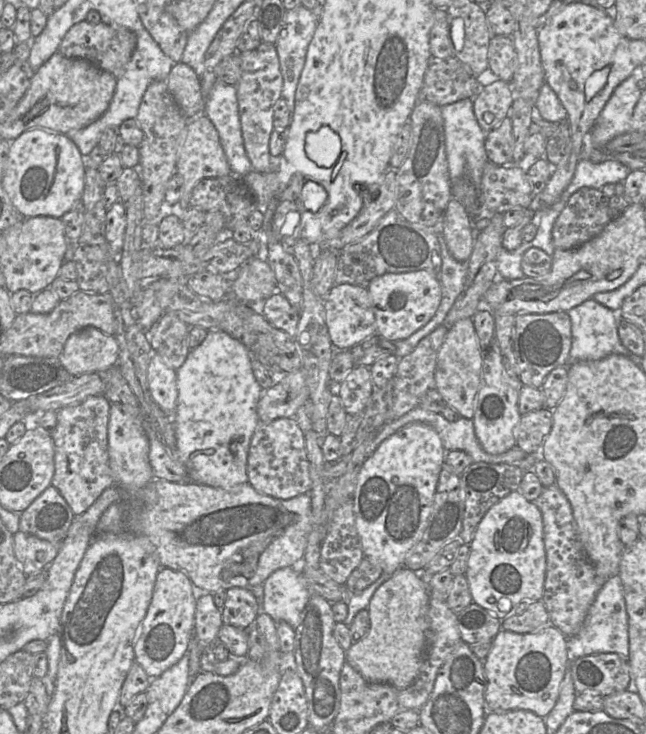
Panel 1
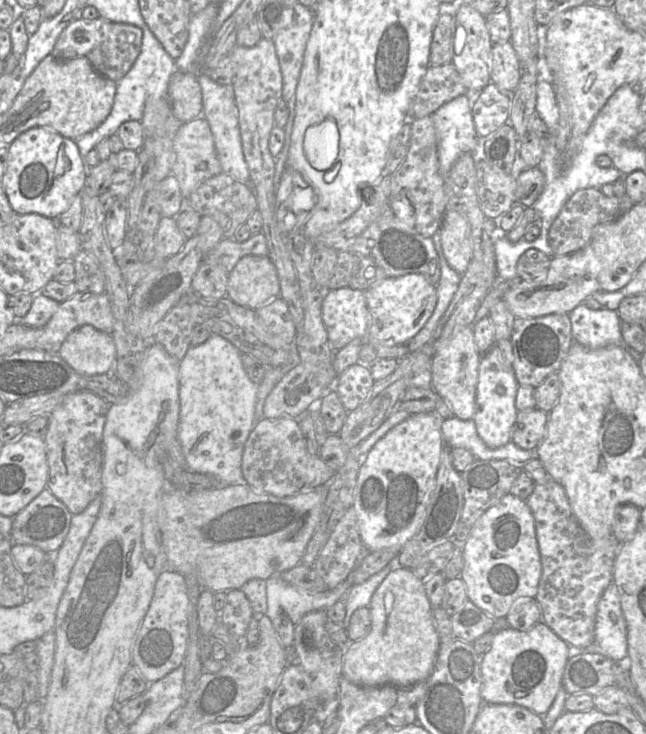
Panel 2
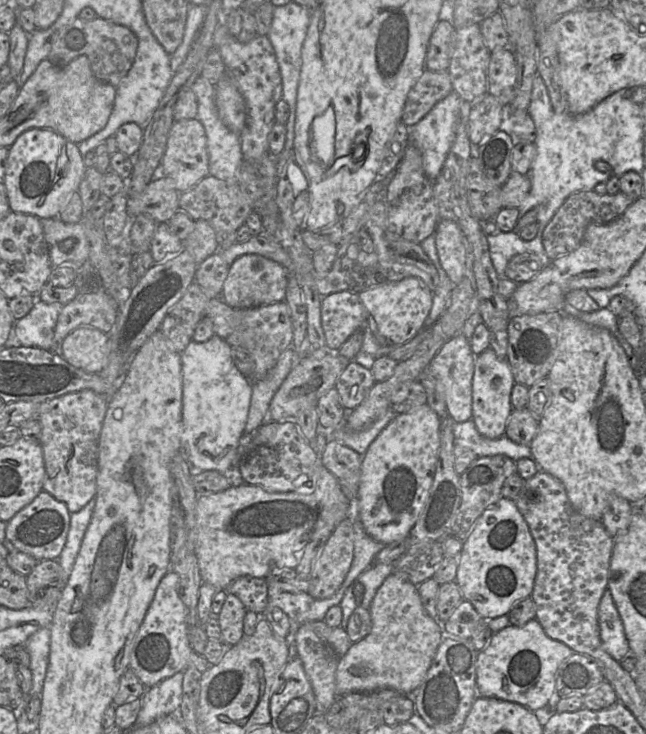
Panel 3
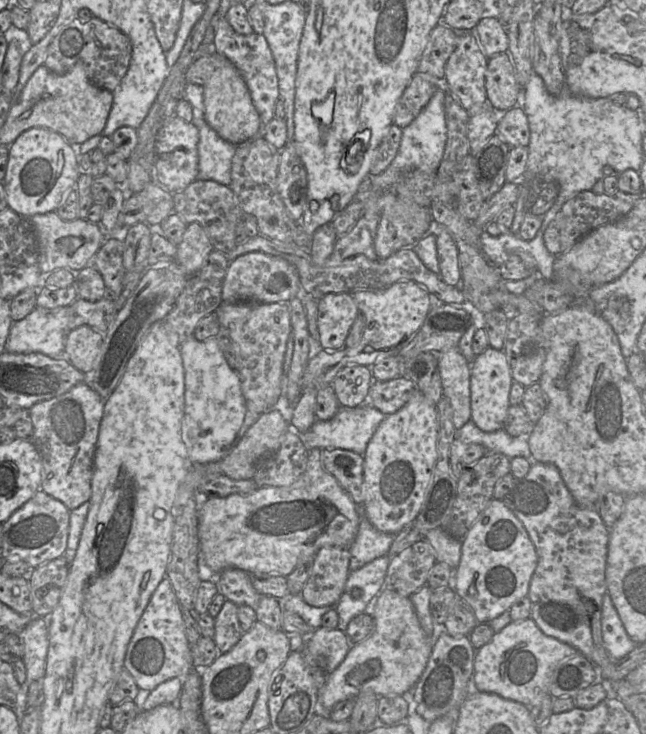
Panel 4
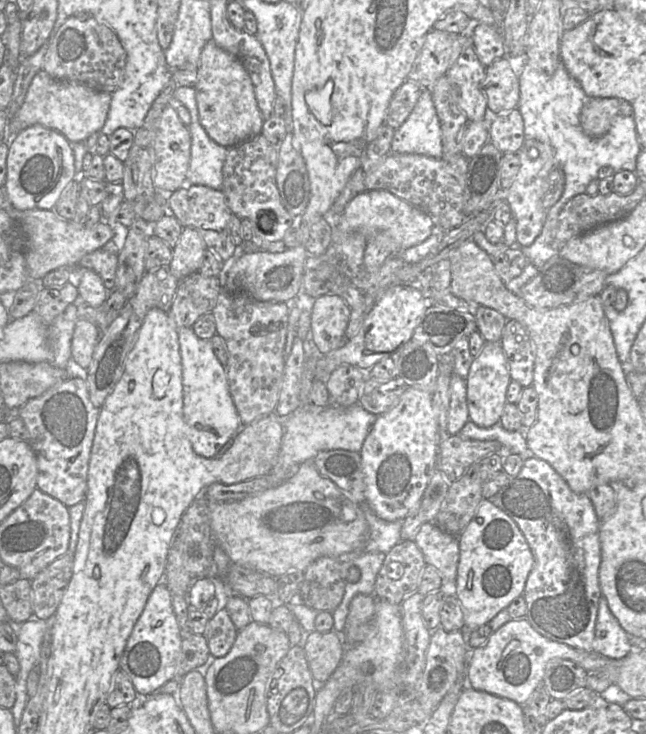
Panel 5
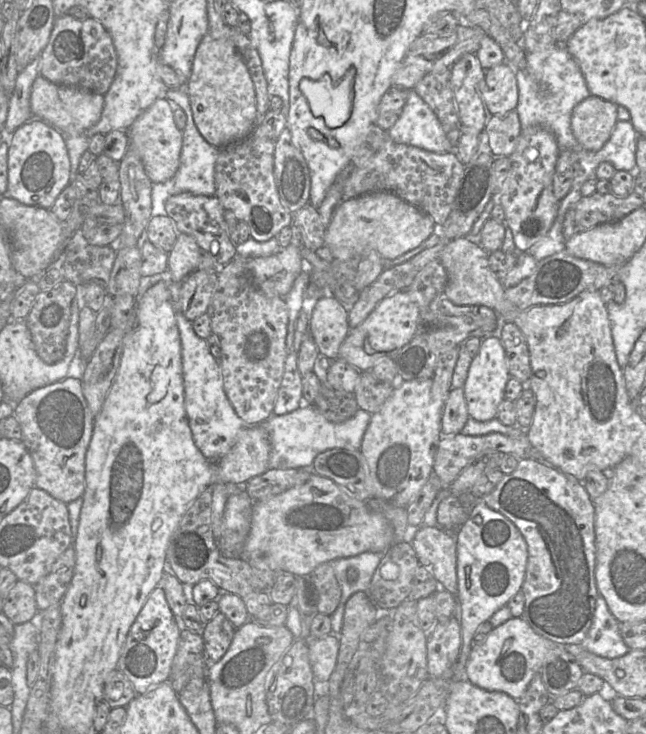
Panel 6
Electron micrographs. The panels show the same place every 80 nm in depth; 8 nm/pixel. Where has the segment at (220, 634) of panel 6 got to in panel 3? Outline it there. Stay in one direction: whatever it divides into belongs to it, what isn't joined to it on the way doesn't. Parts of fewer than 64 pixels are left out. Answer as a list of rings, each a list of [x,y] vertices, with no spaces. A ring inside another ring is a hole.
[[[227,593],[220,614],[217,616],[221,629],[221,642],[226,647],[236,645],[244,636],[243,621],[247,609],[238,597]]]

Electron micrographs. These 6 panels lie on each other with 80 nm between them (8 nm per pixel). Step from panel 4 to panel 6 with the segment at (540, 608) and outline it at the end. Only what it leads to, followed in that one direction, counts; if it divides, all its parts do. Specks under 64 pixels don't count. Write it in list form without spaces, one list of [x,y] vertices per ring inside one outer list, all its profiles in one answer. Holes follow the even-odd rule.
[[[526,458],[519,460],[514,472],[504,475],[482,500],[508,518],[527,544],[521,617],[548,640],[580,645],[591,627],[599,596],[595,581],[595,508],[581,482],[551,465]]]

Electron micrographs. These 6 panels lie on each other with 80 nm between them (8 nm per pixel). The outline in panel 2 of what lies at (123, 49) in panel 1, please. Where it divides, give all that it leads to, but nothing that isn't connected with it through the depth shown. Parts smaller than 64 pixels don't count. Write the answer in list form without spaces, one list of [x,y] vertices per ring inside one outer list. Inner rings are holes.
[[[99,16],[93,20],[79,19],[71,23],[58,37],[51,55],[58,60],[84,56],[99,74],[118,82],[133,66],[141,51],[141,43],[142,31],[139,28]]]

